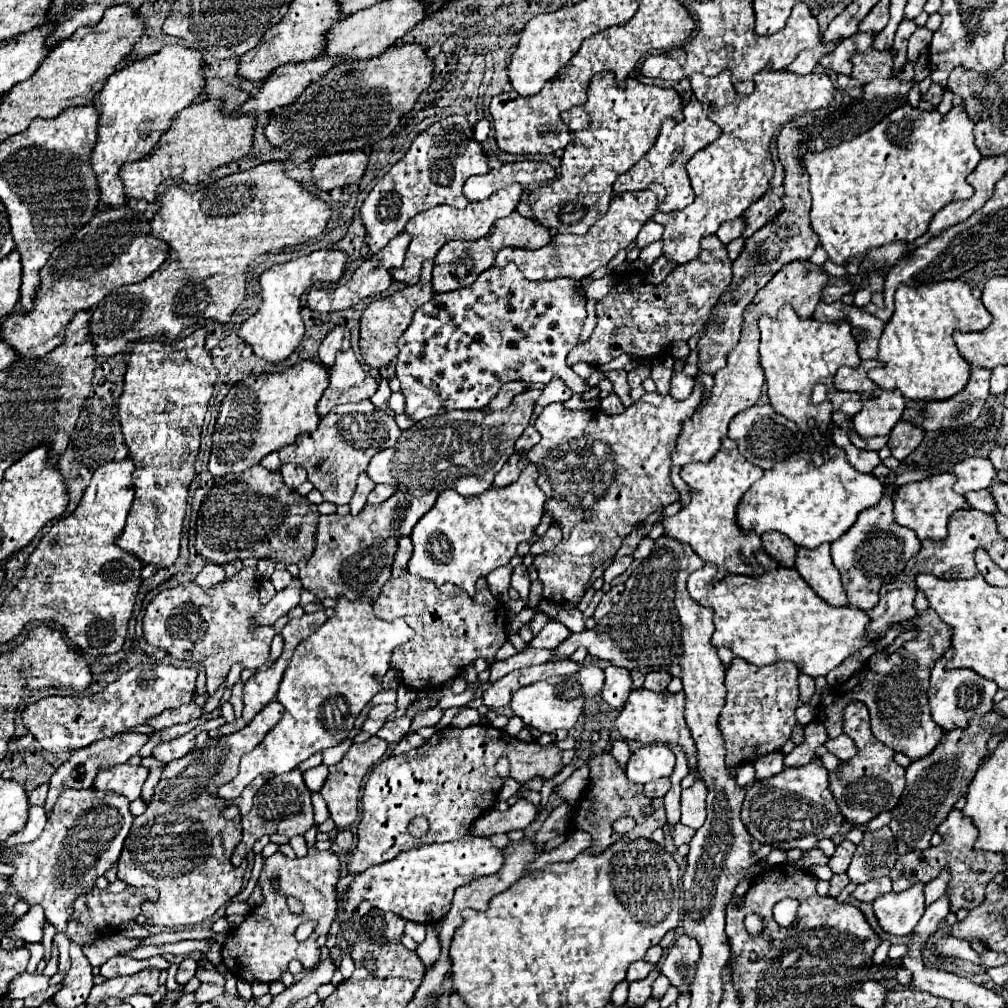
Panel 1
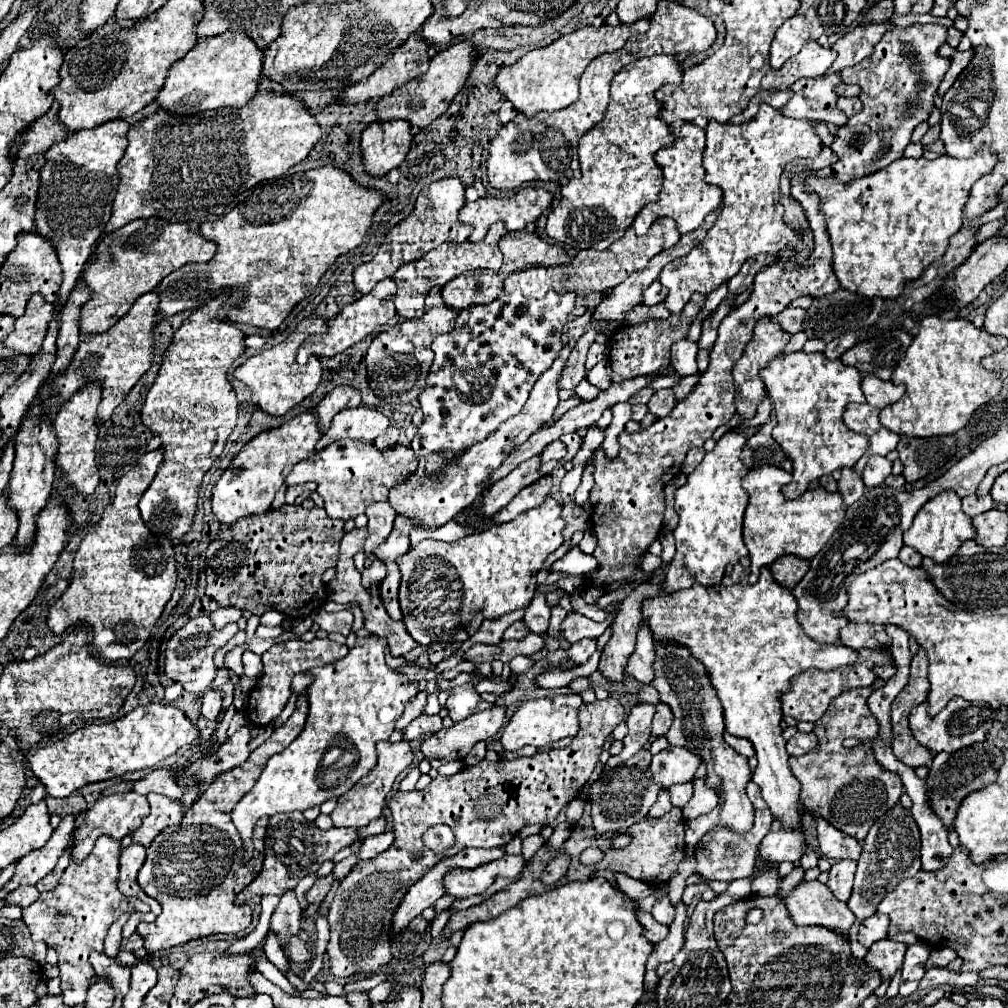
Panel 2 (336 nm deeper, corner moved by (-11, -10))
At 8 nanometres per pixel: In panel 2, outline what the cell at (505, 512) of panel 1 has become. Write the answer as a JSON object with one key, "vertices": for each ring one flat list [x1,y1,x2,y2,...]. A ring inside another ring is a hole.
{"vertices":[[549,496,545,504,519,514,507,524,451,544,423,540,417,548,399,556,395,560,401,570,399,606,411,638,429,646,431,642,441,642,443,634,465,628,473,612,483,612,487,620,497,620,503,614,527,608,535,594,537,572,545,558,563,544,563,528,561,506]]}

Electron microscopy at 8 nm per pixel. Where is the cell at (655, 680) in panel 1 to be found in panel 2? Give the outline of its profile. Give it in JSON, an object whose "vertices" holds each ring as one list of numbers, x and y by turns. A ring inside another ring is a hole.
{"vertices":[[657,704,657,712,655,712,655,718,653,718,653,736,665,736,669,726,673,722,673,714,671,710,665,706,665,704]]}

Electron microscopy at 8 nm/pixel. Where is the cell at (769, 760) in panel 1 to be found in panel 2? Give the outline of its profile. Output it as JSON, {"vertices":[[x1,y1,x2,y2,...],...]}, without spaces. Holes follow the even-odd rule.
{"vertices":[[755,782,747,784,747,796,753,804,753,812,755,812,755,822,753,828,747,834,735,834,731,830,727,830,725,826,717,826,713,830,709,830,701,842,695,848,695,858,697,858,697,868,695,872,701,874,707,880,737,880,737,878,747,878,751,876,753,868,755,868,755,860,757,860,757,848,761,844,761,840,765,838,765,834,771,828,773,816,767,808,767,804,763,804,763,798,759,796,759,786]]}

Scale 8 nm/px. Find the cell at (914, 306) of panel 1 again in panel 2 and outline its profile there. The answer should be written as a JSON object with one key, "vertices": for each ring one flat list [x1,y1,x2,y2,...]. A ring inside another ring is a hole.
{"vertices":[[925,316,919,322,917,336,905,358,897,364,891,382,905,384,905,396,881,410,881,424,899,434,915,438,947,436,965,428,973,412,1001,392,1001,374,989,372,981,366,981,358,1003,350,1007,344,1001,336,991,336,977,330,967,320,941,320,939,316]]}

